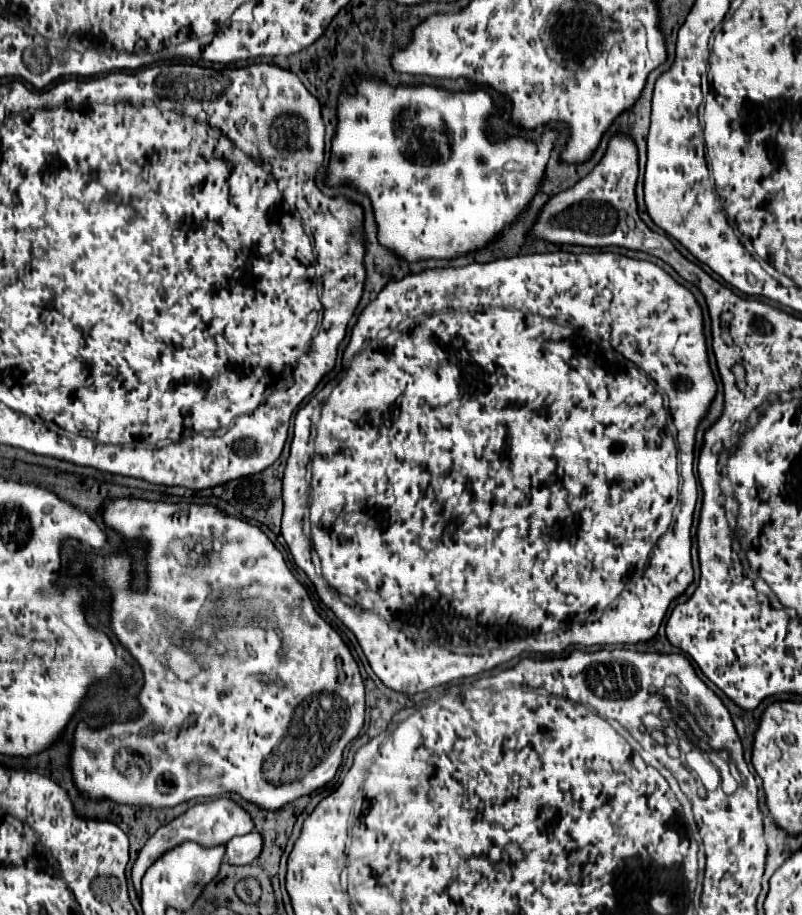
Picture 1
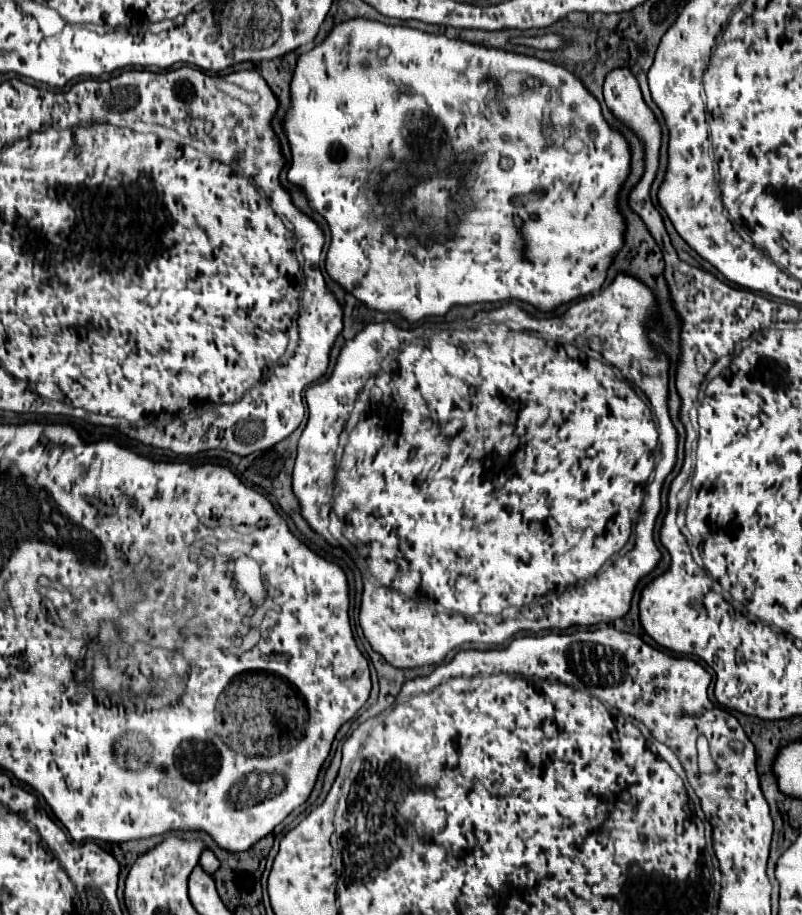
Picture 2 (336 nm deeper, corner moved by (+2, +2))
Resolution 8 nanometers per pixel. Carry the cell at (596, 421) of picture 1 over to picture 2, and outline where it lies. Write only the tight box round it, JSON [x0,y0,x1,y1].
[293,275,677,669]

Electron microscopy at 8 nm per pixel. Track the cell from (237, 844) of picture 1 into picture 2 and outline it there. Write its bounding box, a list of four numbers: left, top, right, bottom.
[199,849,219,875]

